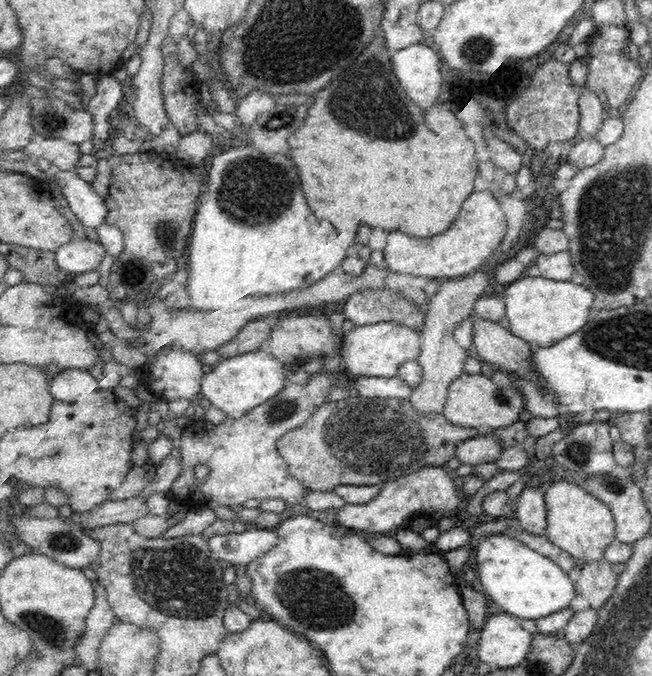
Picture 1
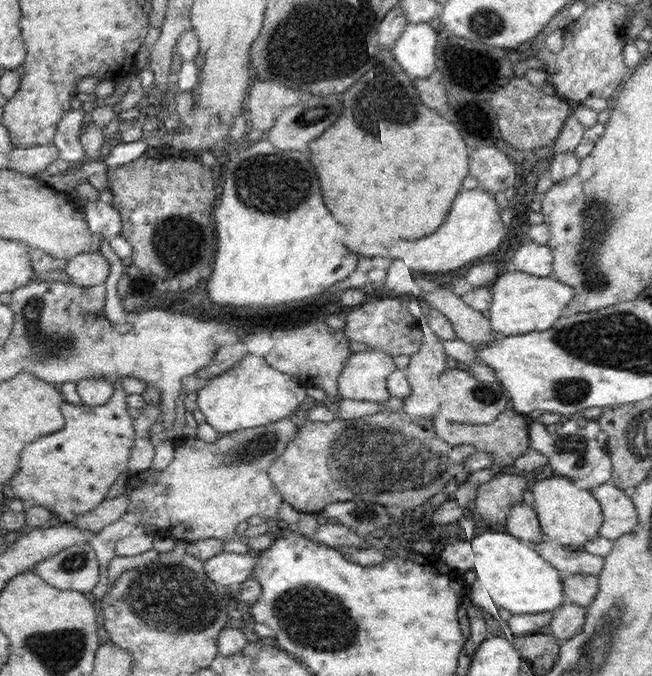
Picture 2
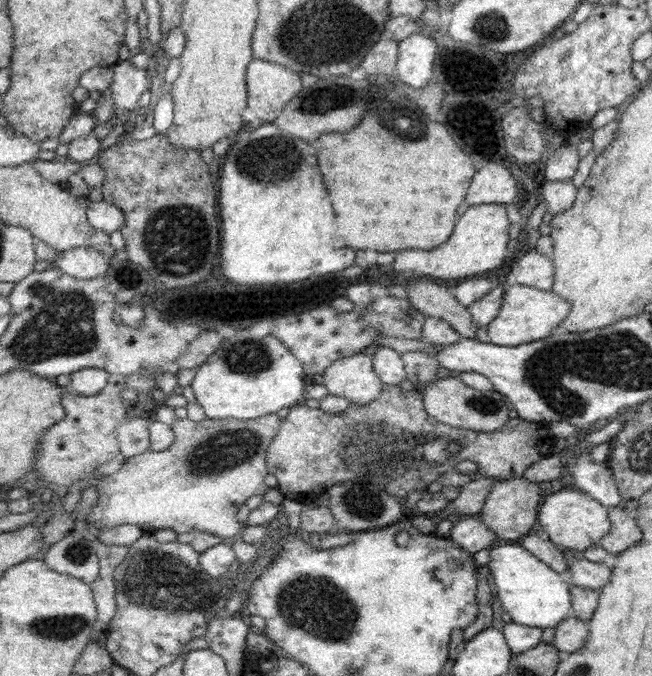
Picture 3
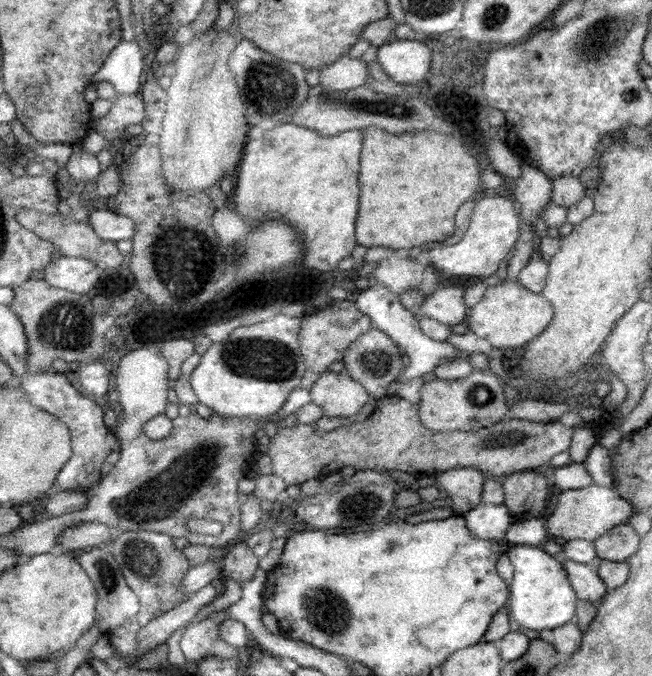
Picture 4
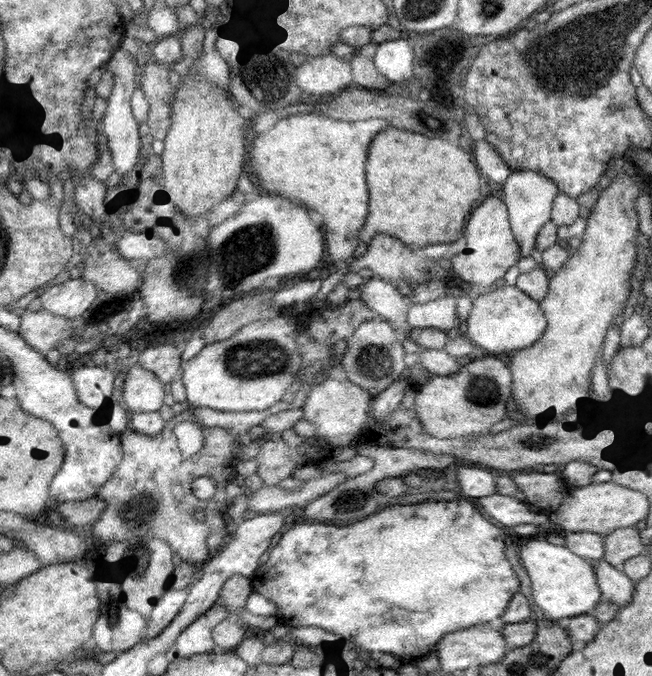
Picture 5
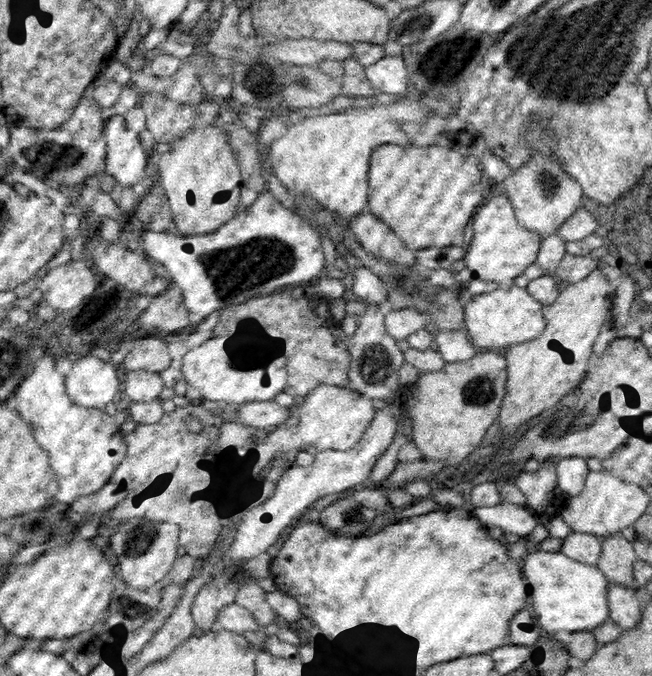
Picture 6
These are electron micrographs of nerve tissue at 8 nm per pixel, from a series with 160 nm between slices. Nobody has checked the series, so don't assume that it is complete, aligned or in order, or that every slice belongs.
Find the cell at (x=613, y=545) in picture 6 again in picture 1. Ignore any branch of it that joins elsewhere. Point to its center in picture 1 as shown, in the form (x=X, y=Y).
(x=624, y=497)

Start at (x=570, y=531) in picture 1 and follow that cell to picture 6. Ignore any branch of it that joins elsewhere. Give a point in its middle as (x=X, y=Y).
(x=608, y=503)

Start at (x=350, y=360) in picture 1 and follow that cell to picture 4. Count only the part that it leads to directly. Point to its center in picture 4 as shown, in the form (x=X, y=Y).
(x=338, y=394)

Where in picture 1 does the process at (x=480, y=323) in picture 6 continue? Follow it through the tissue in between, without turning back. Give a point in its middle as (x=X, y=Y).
(x=542, y=312)

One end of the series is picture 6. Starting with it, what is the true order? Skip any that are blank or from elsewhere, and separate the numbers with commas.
6, 5, 4, 3, 2, 1

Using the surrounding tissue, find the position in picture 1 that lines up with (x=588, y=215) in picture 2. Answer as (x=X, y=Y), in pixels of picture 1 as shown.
(x=602, y=219)

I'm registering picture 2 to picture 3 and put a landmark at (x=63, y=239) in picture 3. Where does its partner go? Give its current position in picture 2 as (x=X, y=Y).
(x=67, y=251)

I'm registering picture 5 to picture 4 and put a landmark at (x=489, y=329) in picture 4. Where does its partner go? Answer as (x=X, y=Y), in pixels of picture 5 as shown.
(x=492, y=335)

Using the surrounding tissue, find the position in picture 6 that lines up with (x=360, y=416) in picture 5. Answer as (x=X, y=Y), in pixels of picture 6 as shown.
(x=365, y=422)

